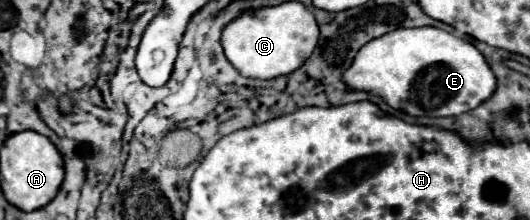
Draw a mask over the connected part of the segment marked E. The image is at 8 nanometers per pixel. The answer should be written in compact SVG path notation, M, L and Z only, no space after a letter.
M423 26L399 28L365 44L345 72L345 84L373 92L391 108L411 116L457 116L489 100L497 88L497 78L469 40Z

